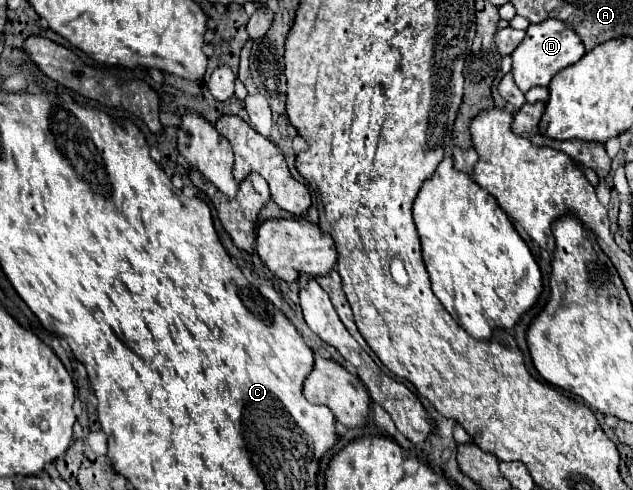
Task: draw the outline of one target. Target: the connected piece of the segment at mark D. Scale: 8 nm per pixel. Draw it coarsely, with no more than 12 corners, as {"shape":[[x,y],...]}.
{"shape":[[560,20],[530,24],[512,52],[522,92],[586,54]]}

